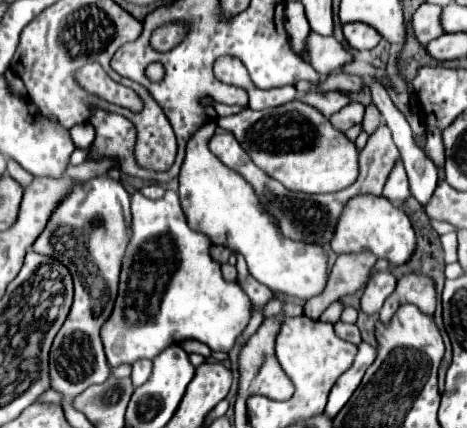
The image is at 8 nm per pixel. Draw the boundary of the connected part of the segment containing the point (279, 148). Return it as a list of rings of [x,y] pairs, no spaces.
[[[292,100],[284,106],[270,110],[250,110],[240,114],[220,118],[220,128],[232,132],[240,146],[250,154],[258,166],[272,178],[280,180],[292,192],[304,194],[326,194],[348,188],[356,182],[360,164],[358,148],[350,142],[344,132],[336,130],[322,112],[314,110],[310,104]]]

